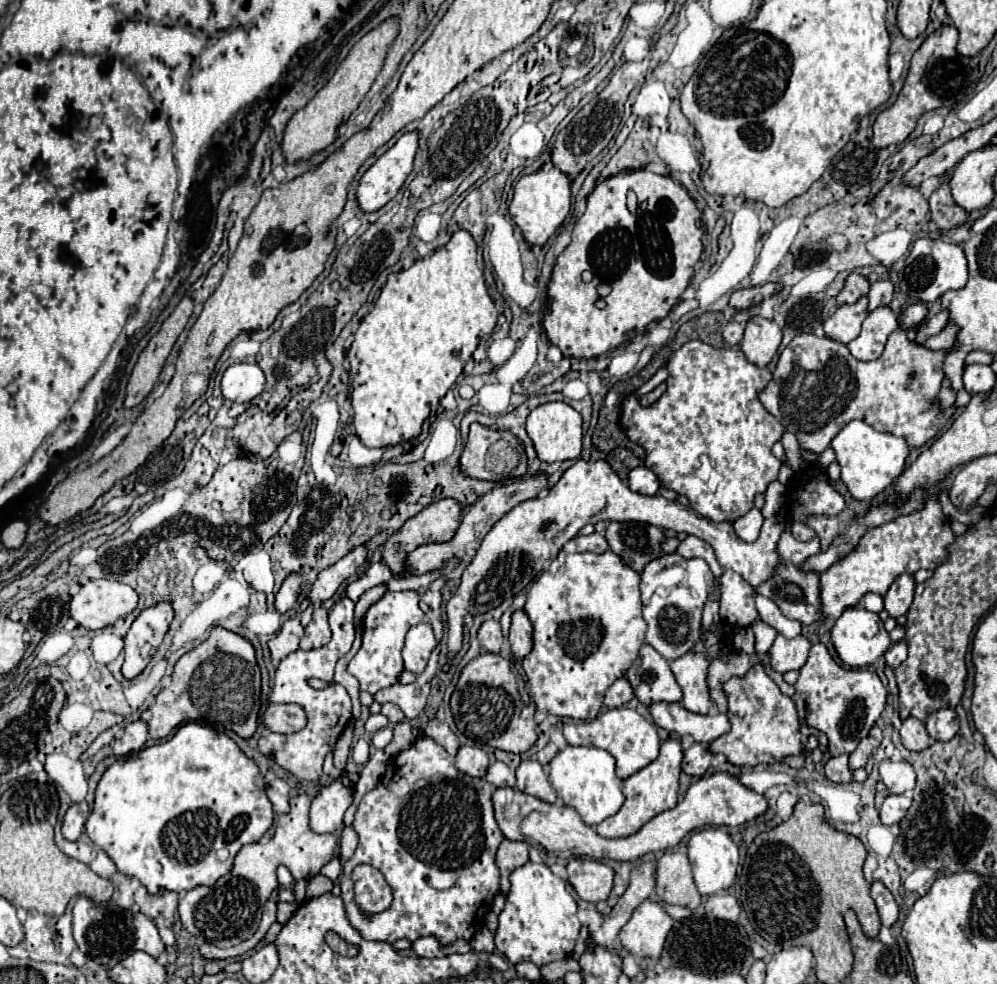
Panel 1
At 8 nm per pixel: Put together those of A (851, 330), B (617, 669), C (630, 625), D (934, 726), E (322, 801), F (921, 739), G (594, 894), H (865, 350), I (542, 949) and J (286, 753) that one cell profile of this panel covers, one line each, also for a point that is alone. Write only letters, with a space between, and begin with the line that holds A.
A
B C
D
E
F
G
H
I
J

